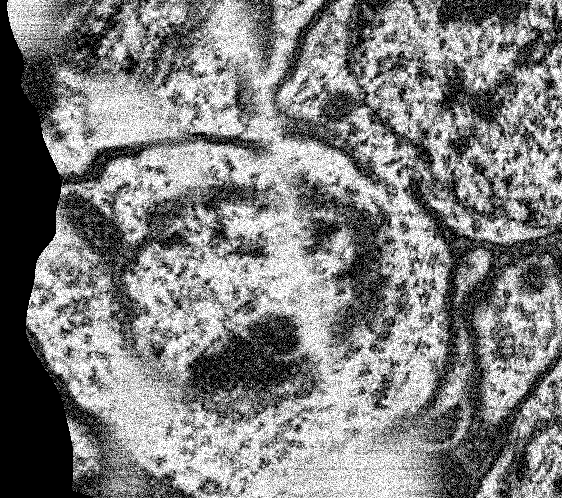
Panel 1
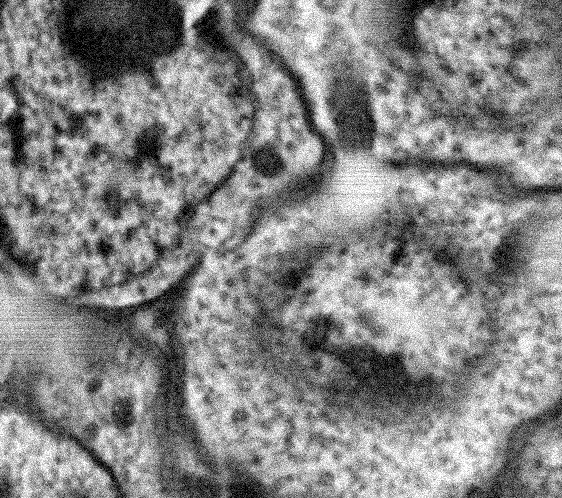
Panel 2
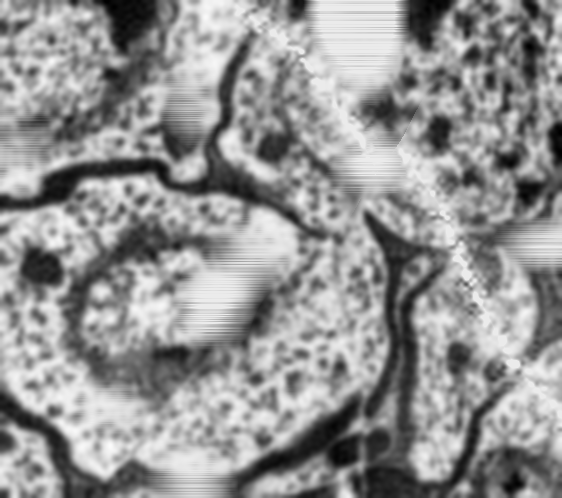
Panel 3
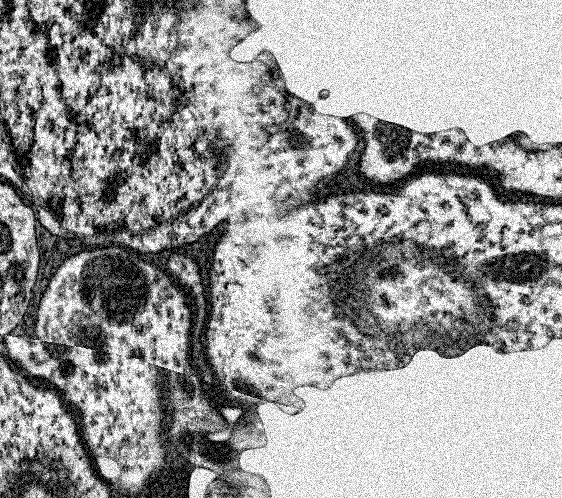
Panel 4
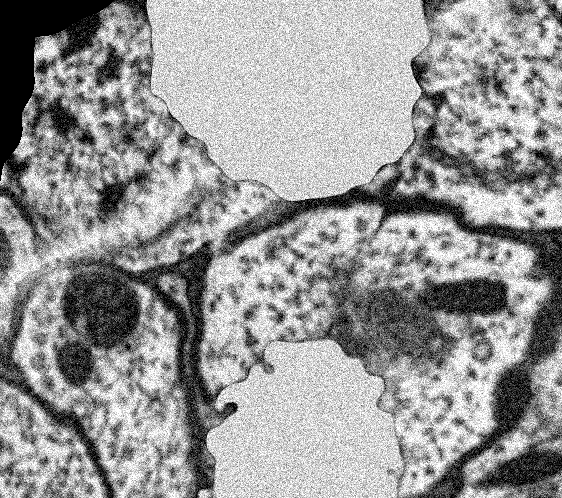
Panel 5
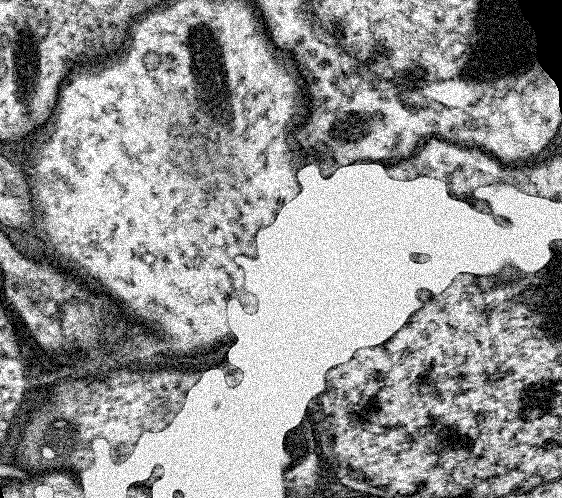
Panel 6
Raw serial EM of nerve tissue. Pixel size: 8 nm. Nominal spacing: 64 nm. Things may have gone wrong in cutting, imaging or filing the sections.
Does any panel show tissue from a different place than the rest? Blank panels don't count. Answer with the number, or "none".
none

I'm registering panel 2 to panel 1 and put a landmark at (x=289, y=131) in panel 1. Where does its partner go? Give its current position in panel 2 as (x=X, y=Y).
(x=314, y=178)

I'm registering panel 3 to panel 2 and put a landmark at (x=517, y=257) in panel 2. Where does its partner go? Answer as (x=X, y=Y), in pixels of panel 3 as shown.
(x=30, y=262)

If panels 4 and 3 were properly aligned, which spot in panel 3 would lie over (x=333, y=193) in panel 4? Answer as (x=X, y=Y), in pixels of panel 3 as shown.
(x=240, y=201)

